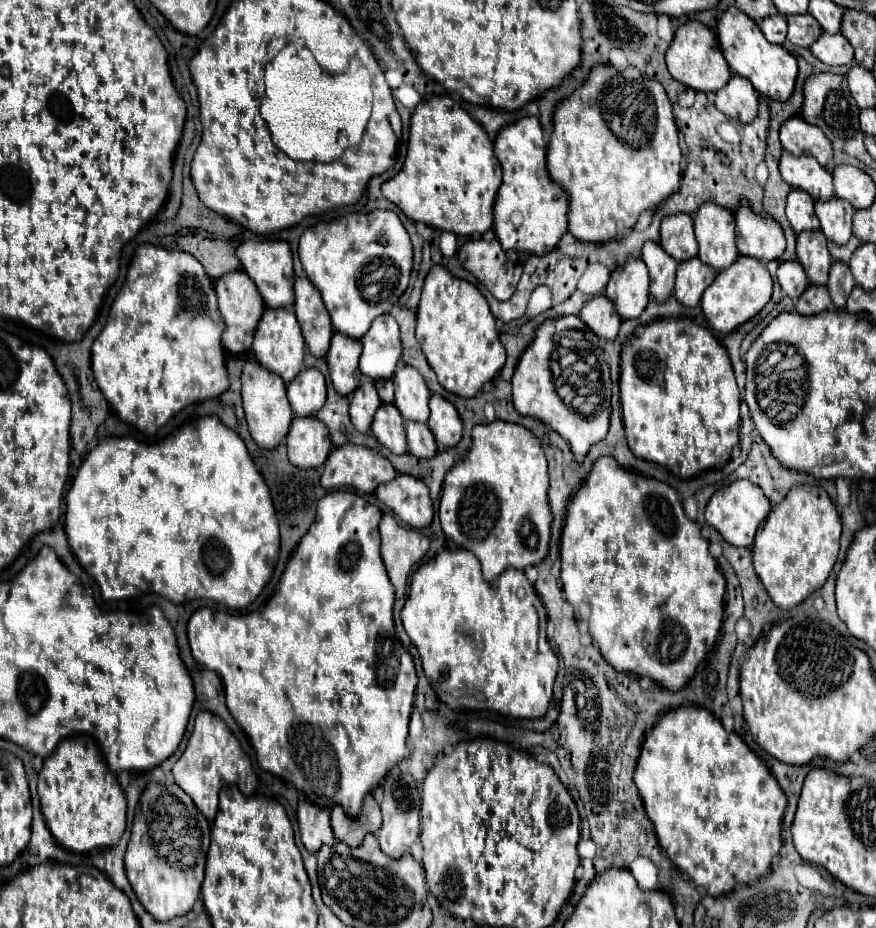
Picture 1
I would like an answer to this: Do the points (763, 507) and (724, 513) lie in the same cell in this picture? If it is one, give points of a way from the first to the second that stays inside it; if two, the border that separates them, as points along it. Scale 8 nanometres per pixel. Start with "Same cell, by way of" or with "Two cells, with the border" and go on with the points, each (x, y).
Same cell, by way of (739, 504)

